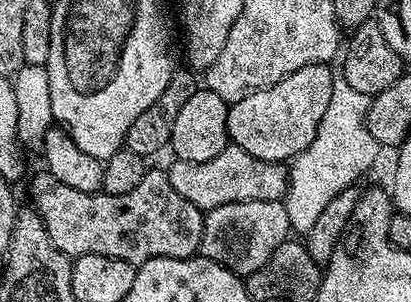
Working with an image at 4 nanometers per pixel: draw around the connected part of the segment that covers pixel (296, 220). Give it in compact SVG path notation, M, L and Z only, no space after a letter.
M335 75L332 99L328 102L328 110L324 110L324 118L316 130L316 138L308 142L308 146L294 157L288 168L284 203L288 210L291 233L304 234L312 230L328 202L332 202L332 198L336 198L340 190L355 187L359 183L357 180L373 166L374 159L380 153L380 146L376 138L368 134L366 125L371 99L368 94L360 94L360 90L348 86L342 75Z

